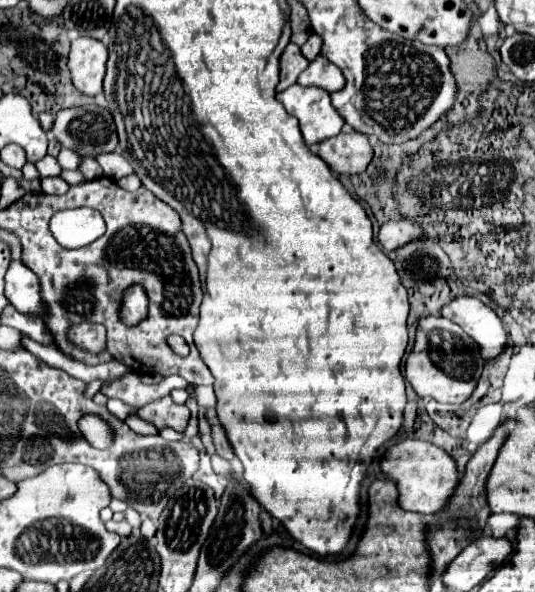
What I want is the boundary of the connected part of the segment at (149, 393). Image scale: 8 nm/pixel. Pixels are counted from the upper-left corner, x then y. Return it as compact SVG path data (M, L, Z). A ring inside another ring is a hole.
M128 371L120 381L104 383L104 387L100 391L108 397L122 399L124 403L138 409L138 407L144 407L146 403L152 403L152 401L168 395L172 389L178 389L178 387L184 389L186 385L188 383L178 375L170 375L170 377L164 377L160 383L146 385L140 381L140 377L134 371Z

